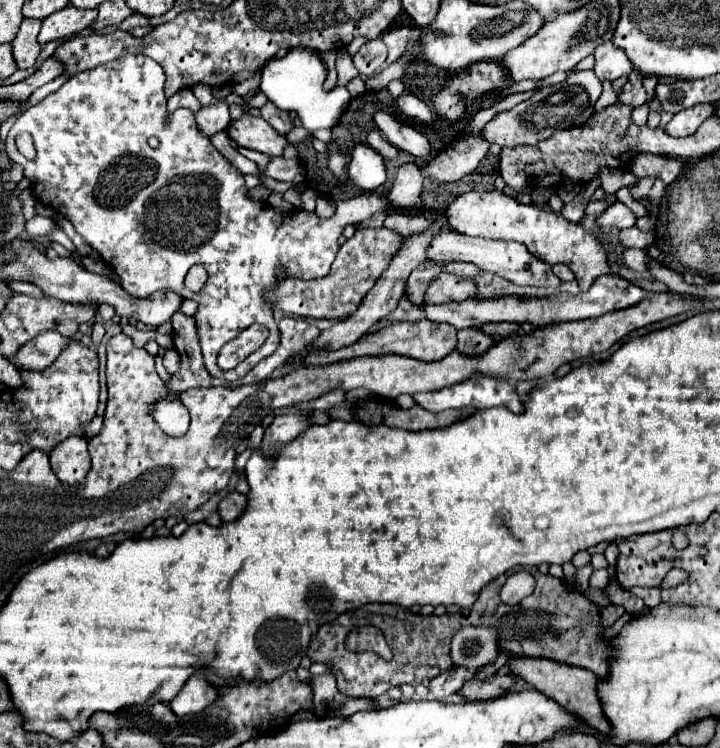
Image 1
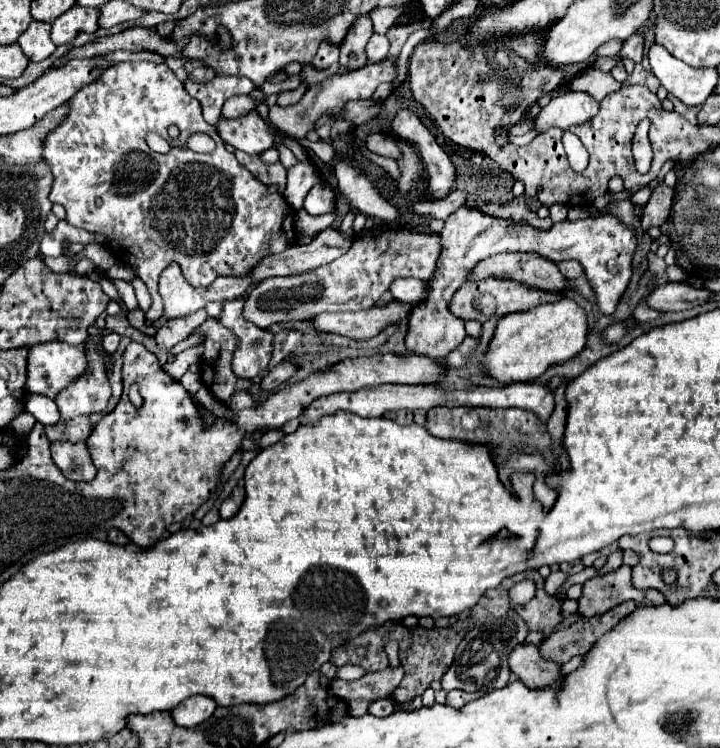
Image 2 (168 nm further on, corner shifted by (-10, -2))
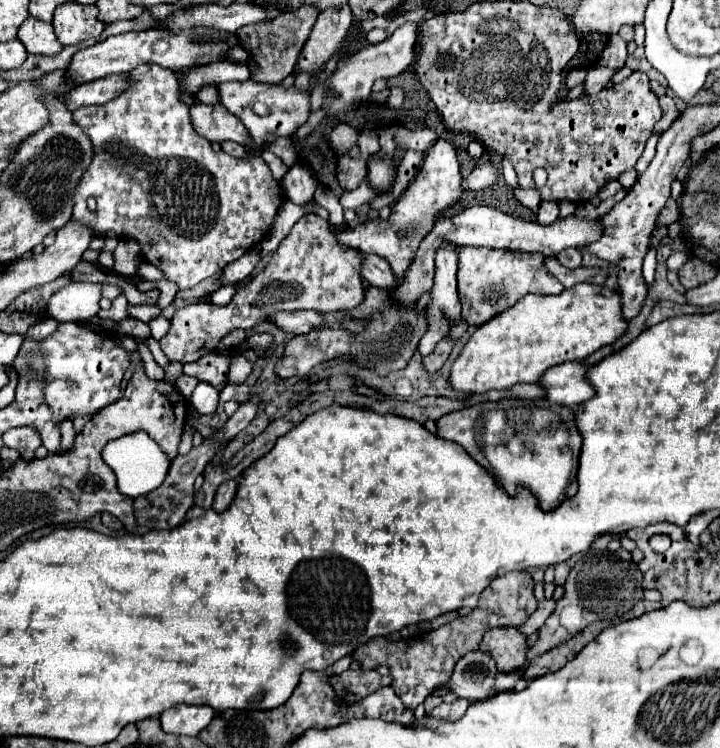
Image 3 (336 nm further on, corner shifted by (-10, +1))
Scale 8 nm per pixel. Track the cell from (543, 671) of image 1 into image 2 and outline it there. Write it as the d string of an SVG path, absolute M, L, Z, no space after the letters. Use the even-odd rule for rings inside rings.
M530 643L516 645L508 657L510 671L530 689L542 689L546 685L560 685L560 665L540 657L538 647Z

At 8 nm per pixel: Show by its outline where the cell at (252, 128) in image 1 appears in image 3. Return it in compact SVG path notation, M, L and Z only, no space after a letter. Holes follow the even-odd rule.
M192 104L190 116L196 132L210 142L232 140L242 146L250 146L250 134L246 134L244 124L234 114L230 114L222 104Z

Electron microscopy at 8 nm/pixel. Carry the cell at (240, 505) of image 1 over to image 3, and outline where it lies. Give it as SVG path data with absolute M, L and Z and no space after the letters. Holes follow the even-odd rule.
M230 480L230 482L224 482L220 488L218 488L218 492L216 492L216 498L214 498L214 510L216 512L224 512L226 508L228 508L228 504L234 500L234 496L236 496L236 488L238 488L238 484L234 482L234 480Z

